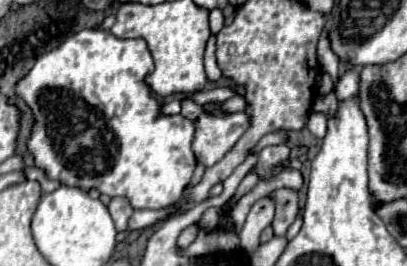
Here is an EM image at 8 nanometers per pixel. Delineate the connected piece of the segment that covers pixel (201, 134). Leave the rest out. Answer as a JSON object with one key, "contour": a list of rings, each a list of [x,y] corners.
{"contour":[[[185,100],[181,108],[181,116],[189,118],[197,132],[193,140],[193,152],[199,164],[207,168],[223,158],[223,154],[239,140],[243,130],[247,128],[247,116],[243,112],[235,114],[209,114],[203,106]]]}

